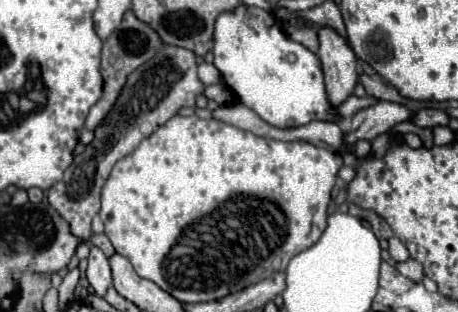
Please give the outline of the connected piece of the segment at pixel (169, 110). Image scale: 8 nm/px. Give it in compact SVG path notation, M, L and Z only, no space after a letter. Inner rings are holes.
M163 46L153 60L129 74L127 84L113 110L95 130L95 140L83 154L75 156L73 164L65 170L63 180L49 188L47 200L69 222L71 234L75 234L81 242L87 242L87 238L91 236L91 220L99 212L101 188L109 178L115 162L131 154L143 138L147 138L161 124L173 118L179 108L195 106L195 100L199 94L203 94L203 90L205 84L197 76L195 54L179 46Z

